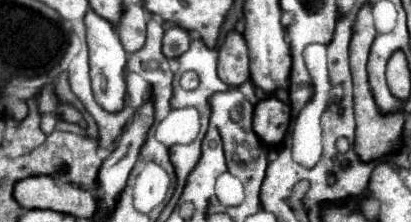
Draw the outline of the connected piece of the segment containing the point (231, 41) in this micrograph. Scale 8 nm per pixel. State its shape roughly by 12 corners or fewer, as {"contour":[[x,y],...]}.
{"contour":[[240,32],[220,46],[218,76],[228,86],[250,78],[248,50]]}

